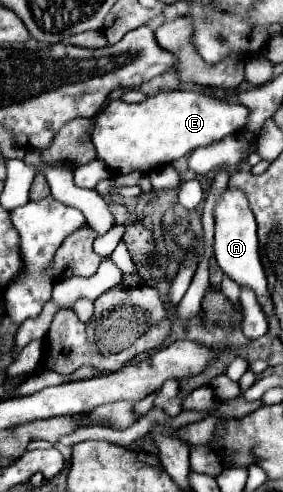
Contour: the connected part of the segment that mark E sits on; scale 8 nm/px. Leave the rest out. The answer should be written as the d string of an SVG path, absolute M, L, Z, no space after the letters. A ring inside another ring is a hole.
M190 90L158 92L138 104L110 100L94 118L96 126L92 132L92 142L98 150L98 158L104 160L112 172L130 174L138 170L148 174L154 168L176 162L196 148L240 132L246 118L248 108L238 102L226 102Z

